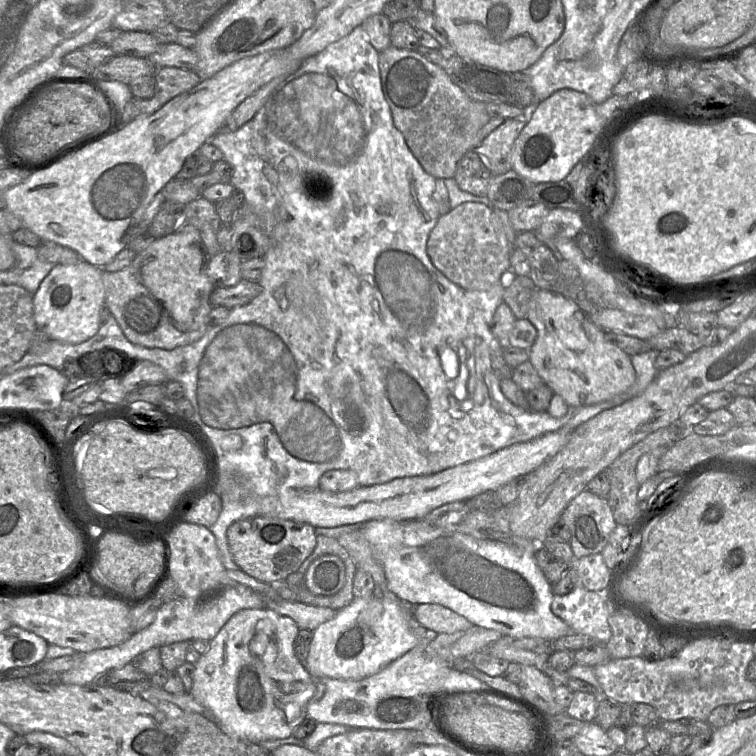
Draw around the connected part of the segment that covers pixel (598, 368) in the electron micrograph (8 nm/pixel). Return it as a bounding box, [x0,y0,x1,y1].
[527,289,636,408]

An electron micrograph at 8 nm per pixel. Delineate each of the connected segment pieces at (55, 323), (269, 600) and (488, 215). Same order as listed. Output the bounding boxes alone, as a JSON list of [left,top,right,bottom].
[[33,261,106,344],[227,569,337,631],[427,202,512,290]]

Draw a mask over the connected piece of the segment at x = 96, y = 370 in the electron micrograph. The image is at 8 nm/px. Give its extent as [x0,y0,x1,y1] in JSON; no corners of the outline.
[78,349,130,382]

